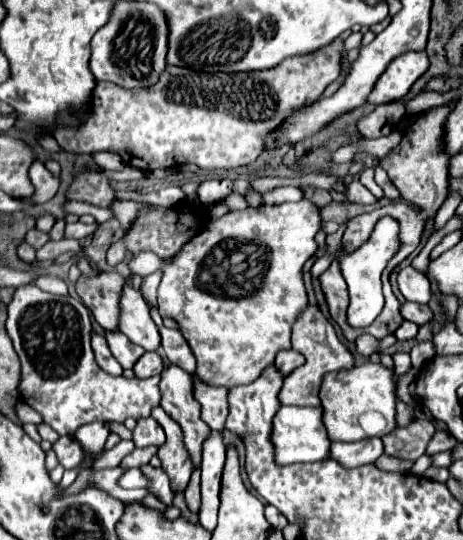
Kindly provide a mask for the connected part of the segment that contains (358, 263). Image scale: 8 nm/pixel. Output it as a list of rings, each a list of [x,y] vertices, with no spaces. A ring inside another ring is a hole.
[[[382,218],[370,240],[364,243],[358,250],[347,253],[342,247],[339,248],[336,258],[342,264],[342,274],[344,280],[348,284],[350,290],[350,306],[348,306],[348,324],[356,326],[356,328],[364,328],[368,324],[372,324],[376,320],[376,316],[380,314],[382,306],[384,306],[384,296],[382,296],[382,282],[380,282],[380,274],[386,266],[386,262],[398,250],[400,242],[398,242],[398,222],[394,218]]]

